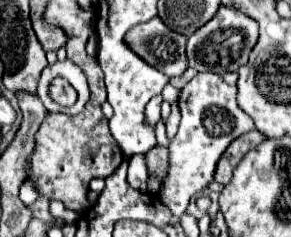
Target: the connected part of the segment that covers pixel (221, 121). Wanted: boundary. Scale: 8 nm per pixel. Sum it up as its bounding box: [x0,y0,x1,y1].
[158,72,254,216]

